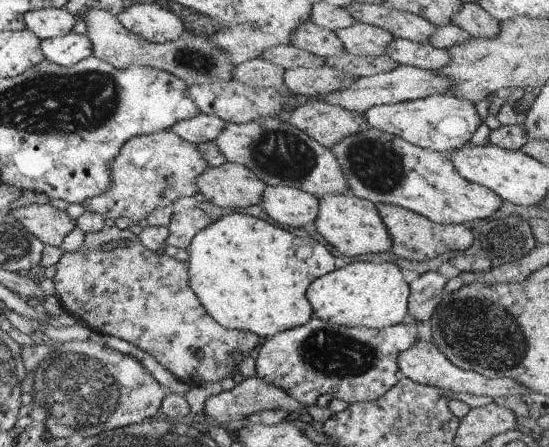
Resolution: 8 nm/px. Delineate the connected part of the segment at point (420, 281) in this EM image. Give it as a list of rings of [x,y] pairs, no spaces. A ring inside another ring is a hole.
[[[434,271],[426,272],[410,284],[407,319],[425,322],[433,316],[436,306],[444,297],[448,280]]]

